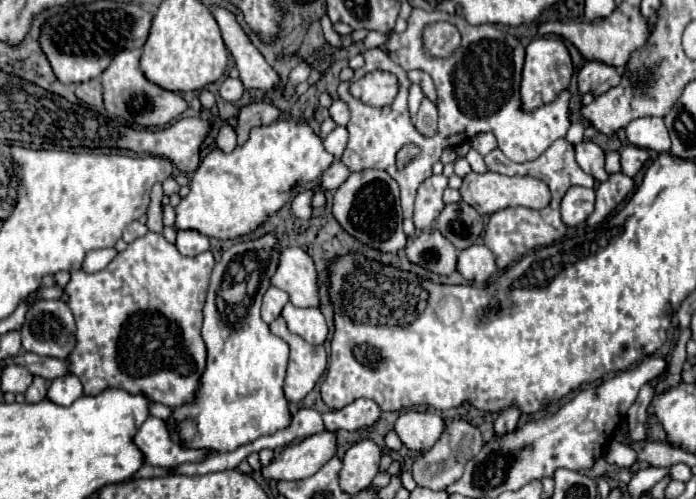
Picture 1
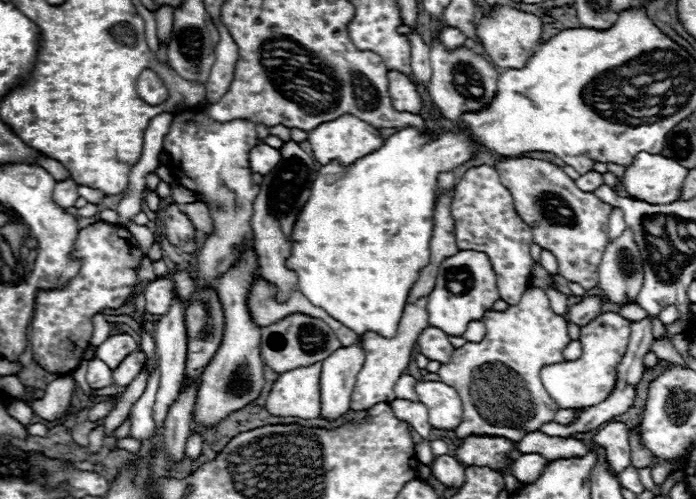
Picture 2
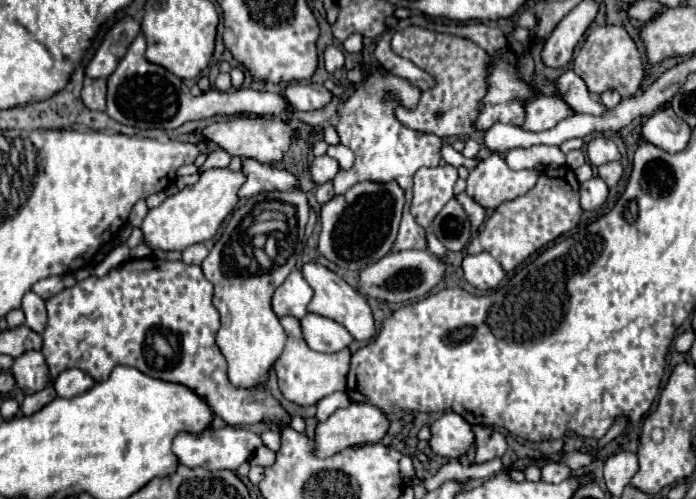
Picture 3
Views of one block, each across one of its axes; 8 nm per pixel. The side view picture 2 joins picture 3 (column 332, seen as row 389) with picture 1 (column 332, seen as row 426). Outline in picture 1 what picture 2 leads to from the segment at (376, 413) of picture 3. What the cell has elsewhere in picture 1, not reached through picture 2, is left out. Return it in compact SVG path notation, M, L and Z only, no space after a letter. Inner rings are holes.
M320 432L306 440L286 446L268 466L262 468L266 480L302 480L316 474L336 454L332 432Z

